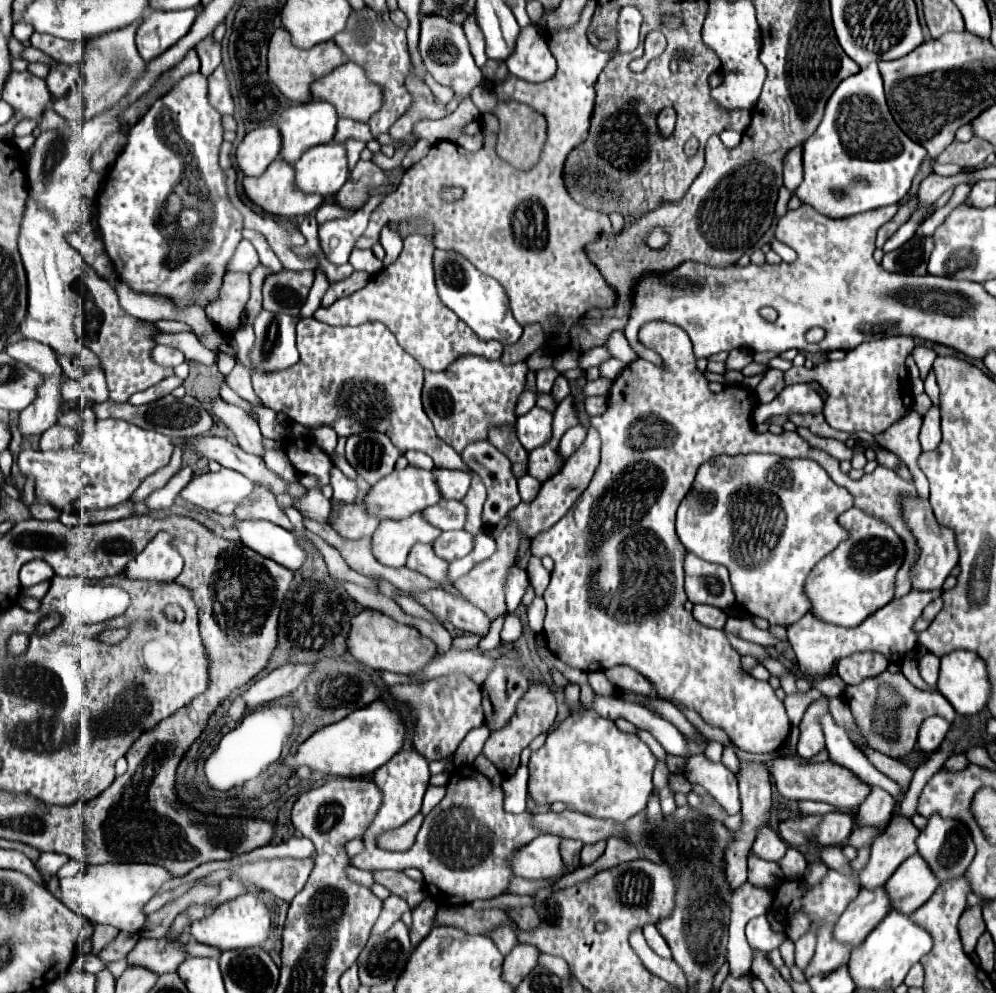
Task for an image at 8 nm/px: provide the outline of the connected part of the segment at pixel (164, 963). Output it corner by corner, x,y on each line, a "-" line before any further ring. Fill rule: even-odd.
140,938
134,950
128,954
130,966
142,966
158,976
164,972
176,972
180,962
186,958
186,950
180,942
170,942
166,938

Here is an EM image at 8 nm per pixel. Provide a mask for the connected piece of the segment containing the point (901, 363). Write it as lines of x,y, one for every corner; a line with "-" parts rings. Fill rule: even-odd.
890,336
890,338
882,338
882,340
872,340
872,342
864,342
858,348
850,350
846,354
844,360
840,362
822,362
818,364
810,374
805,366
793,366
790,370
784,373
784,380
786,385
797,383
809,383
812,381
818,382
828,398
826,398
826,422
842,432
870,432
870,434
882,434
886,432
892,424
900,422
908,410
912,408
912,382
910,382
910,374
906,368
906,358
914,348
914,340
910,336

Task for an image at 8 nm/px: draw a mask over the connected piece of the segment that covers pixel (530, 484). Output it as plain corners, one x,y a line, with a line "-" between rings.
524,474
522,478
518,478
518,490
520,490
520,496
524,502
532,502
534,496
540,492
540,486
542,486
542,482
530,474

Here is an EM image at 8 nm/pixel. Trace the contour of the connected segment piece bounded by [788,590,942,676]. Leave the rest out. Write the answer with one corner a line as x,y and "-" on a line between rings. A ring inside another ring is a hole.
912,590
910,594
902,598
894,598
890,604
886,604
884,608
880,608
878,612
868,616
860,626
854,626
854,628
828,624
816,618
812,612
806,612
796,624
788,626
788,640
796,652
800,670
810,676
824,676
832,670
834,662
842,660
844,656
852,656
856,652
878,652
892,662
900,662
918,644
918,634
914,632
916,618
920,618
922,610
940,594
942,590
936,590
936,592

